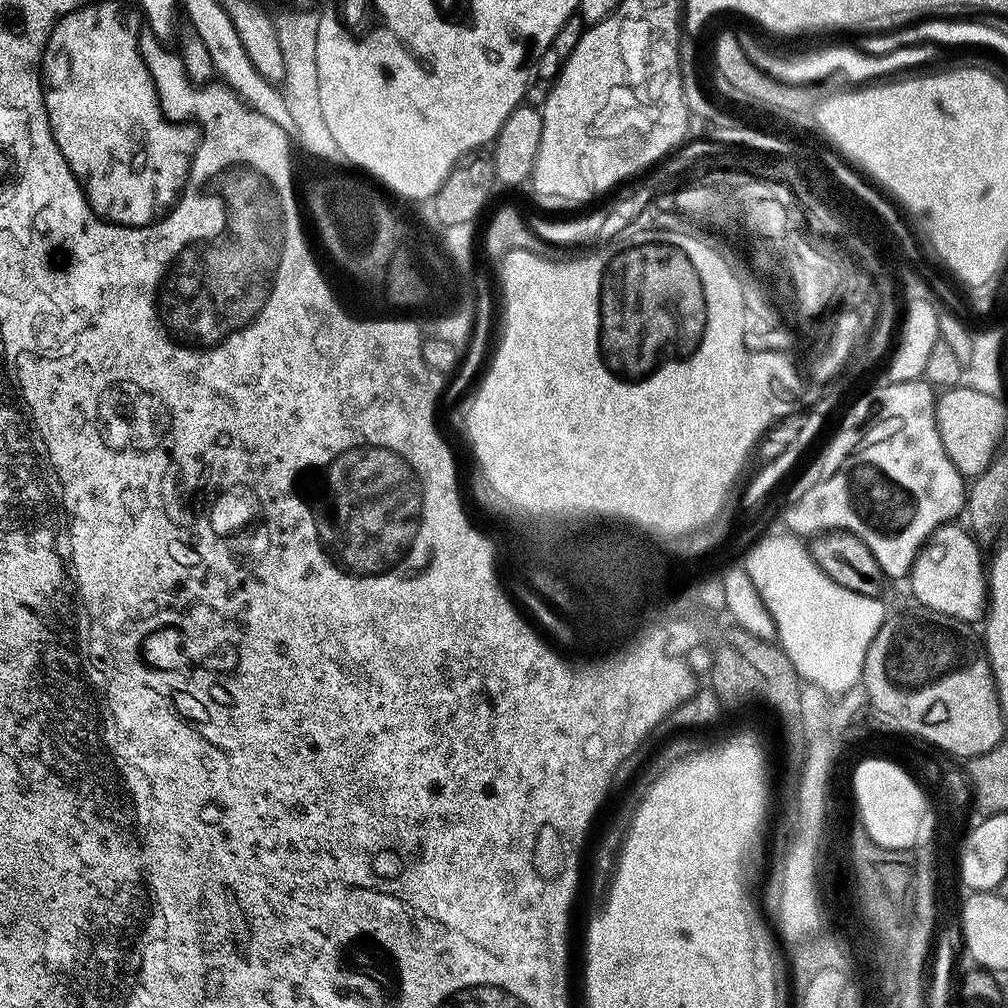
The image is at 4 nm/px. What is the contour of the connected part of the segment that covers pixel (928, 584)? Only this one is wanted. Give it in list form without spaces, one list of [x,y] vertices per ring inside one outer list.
[[[958,522],[941,526],[916,553],[908,575],[913,596],[929,612],[946,614],[967,624],[979,623],[988,603],[987,571],[978,554],[979,545],[972,534]]]

